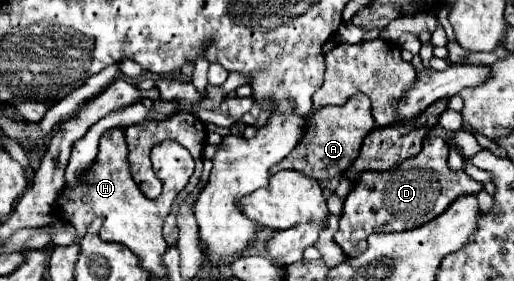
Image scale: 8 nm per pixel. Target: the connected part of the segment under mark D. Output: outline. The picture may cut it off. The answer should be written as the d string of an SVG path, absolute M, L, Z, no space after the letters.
M426 137L418 155L398 163L388 171L360 173L352 191L344 199L340 227L334 233L334 241L348 257L358 257L368 247L368 235L416 229L442 215L458 197L476 195L482 189L484 185L470 179L464 171L452 171L448 167L448 147L444 139Z

